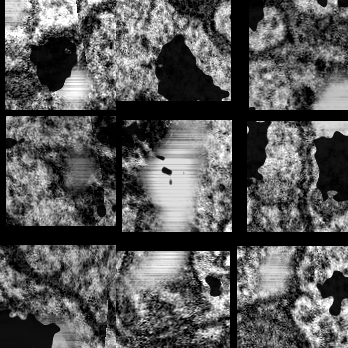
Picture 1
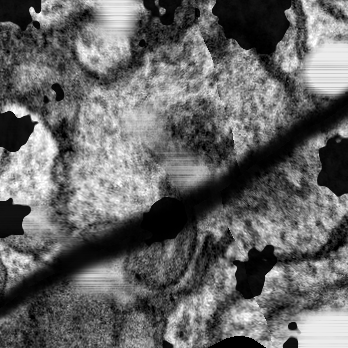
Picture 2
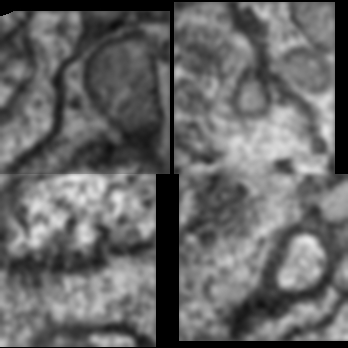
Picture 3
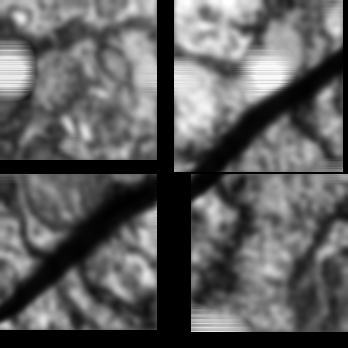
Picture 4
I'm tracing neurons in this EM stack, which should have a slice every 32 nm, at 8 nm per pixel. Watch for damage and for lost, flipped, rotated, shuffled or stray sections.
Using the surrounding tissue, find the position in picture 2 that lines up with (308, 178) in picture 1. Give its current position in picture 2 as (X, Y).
(60, 219)

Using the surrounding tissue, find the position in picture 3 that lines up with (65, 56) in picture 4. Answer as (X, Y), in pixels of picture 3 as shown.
(231, 26)

